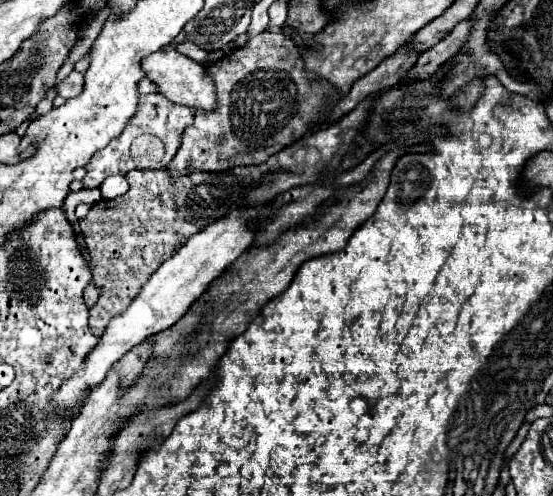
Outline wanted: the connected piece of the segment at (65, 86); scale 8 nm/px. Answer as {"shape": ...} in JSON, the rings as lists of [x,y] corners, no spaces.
{"shape":[[[73,70],[59,86],[57,86],[57,92],[59,96],[63,98],[73,98],[73,96],[79,96],[81,94],[81,88],[83,88],[83,74]]]}

